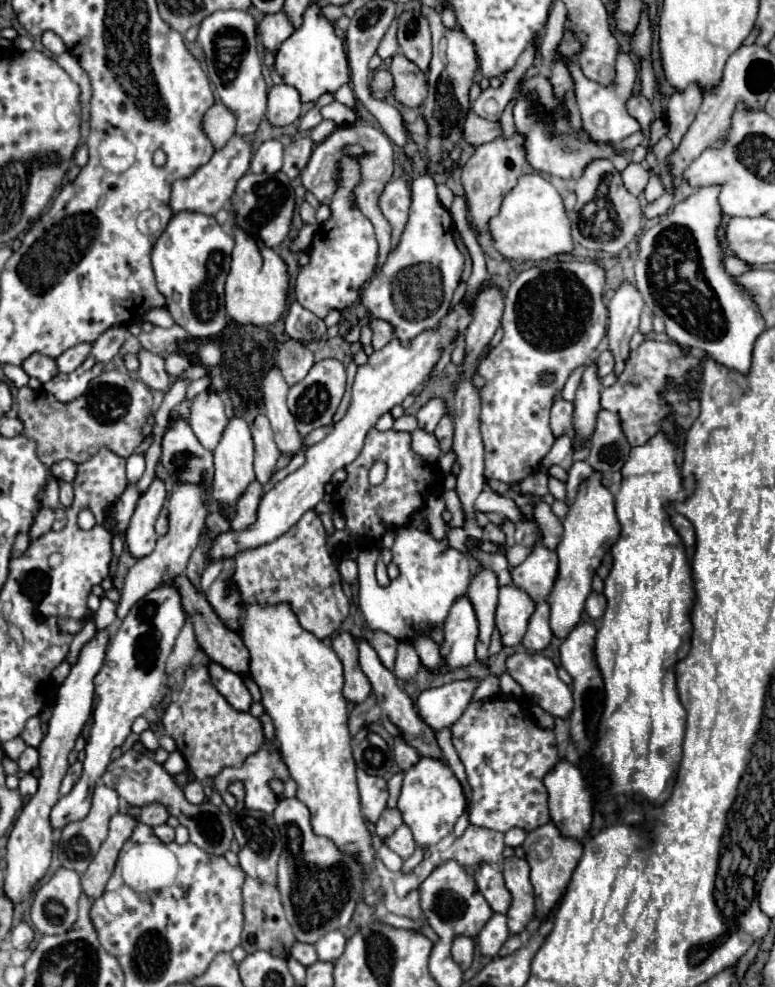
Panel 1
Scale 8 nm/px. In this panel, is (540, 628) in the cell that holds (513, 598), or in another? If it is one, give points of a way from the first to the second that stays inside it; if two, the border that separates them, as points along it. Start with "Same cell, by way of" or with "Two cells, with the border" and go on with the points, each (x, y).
Two cells, with the border (521, 645), (524, 635), (526, 635), (528, 630), (530, 617), (536, 611), (537, 604)

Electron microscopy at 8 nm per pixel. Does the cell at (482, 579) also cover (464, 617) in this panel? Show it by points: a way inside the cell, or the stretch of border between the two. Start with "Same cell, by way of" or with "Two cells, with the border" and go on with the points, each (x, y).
Two cells, with the border (466, 594), (474, 606), (479, 623), (478, 642), (476, 643), (477, 661)

